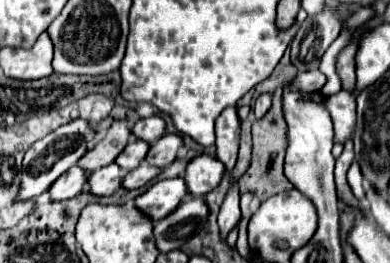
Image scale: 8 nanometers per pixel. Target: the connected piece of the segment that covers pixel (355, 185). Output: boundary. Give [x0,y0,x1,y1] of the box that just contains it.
[347,163,365,201]

